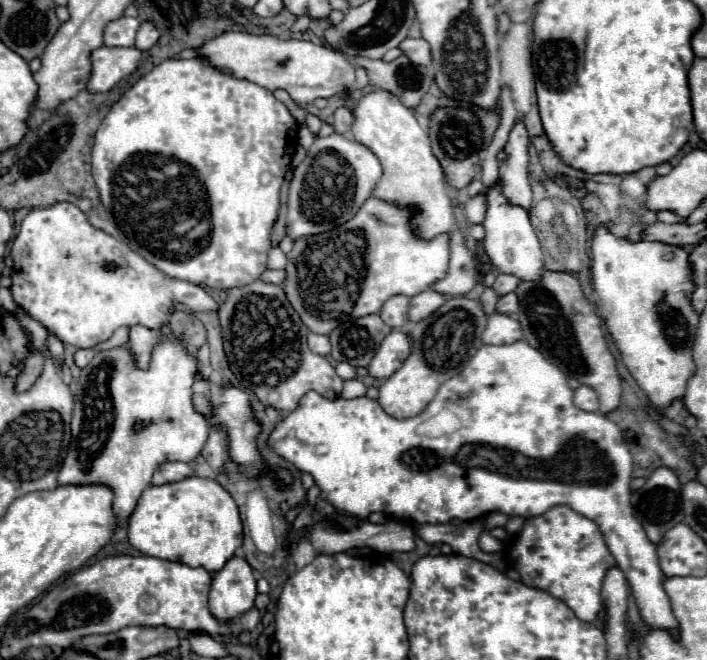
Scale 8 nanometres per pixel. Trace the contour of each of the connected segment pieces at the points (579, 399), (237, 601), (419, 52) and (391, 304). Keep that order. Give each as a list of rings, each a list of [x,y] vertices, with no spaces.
[[[580,386],[580,388],[574,392],[574,404],[576,404],[580,410],[596,412],[596,410],[598,410],[596,392],[592,392],[592,388],[588,388],[588,386]]]
[[[232,556],[212,578],[210,610],[222,620],[238,618],[254,606],[256,594],[256,578],[250,564],[240,556]]]
[[[406,38],[400,44],[400,48],[404,50],[404,56],[408,56],[414,64],[420,64],[420,66],[430,66],[432,64],[432,54],[430,54],[428,42],[424,38],[416,38],[416,40]]]
[[[392,296],[384,302],[384,308],[380,310],[382,320],[390,326],[390,328],[400,328],[408,322],[408,296]]]

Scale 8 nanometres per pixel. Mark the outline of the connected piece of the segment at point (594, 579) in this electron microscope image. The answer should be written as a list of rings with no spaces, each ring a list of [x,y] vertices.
[[[554,506],[546,514],[528,518],[518,538],[512,540],[508,558],[524,584],[532,584],[534,588],[546,590],[564,600],[580,620],[594,622],[594,618],[604,610],[600,588],[606,570],[612,568],[616,560],[612,558],[600,528],[568,506]]]

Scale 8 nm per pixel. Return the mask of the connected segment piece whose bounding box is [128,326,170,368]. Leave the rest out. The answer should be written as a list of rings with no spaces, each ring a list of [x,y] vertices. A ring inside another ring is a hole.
[[[132,326],[130,328],[130,344],[128,348],[132,348],[136,362],[140,368],[148,368],[150,362],[150,352],[156,346],[156,342],[160,342],[160,338],[166,338],[170,332],[170,328],[144,328],[144,326]]]

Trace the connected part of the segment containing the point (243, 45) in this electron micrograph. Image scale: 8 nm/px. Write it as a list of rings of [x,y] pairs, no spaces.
[[[224,32],[198,48],[200,58],[204,58],[212,68],[232,76],[244,78],[260,84],[268,90],[286,90],[298,106],[308,106],[316,98],[330,98],[344,88],[354,86],[354,64],[338,50],[324,44],[314,44],[294,38],[276,36],[254,36],[248,32]]]

